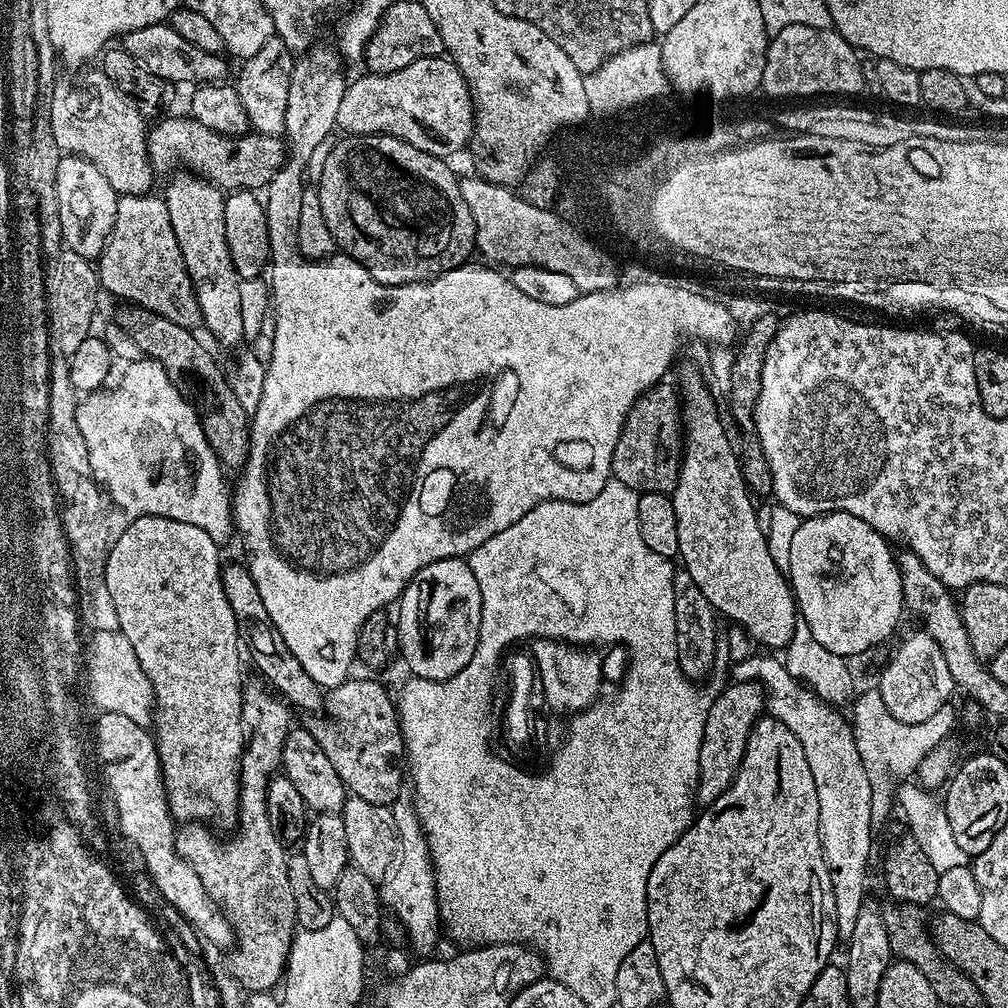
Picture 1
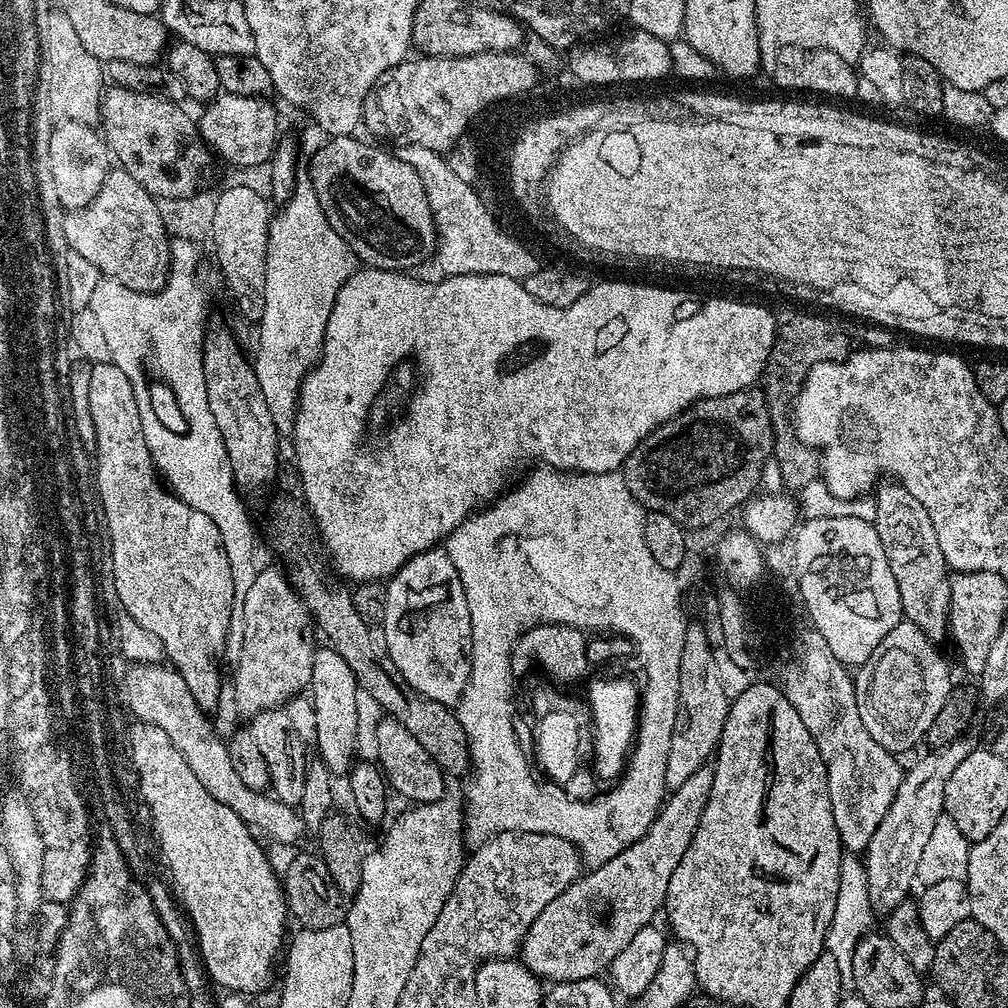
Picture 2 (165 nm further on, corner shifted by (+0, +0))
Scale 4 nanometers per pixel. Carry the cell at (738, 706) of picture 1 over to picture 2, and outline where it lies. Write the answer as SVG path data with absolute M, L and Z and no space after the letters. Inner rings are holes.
M706 763L696 770L677 788L671 789L670 795L660 806L660 813L654 818L650 830L638 842L620 852L610 862L600 864L599 867L581 875L526 930L524 943L518 949L518 960L537 978L552 984L562 982L578 982L591 980L601 975L600 971L611 969L614 958L622 954L622 949L627 946L646 925L653 923L658 913L664 907L666 886L670 886L670 877L678 862L682 862L682 854L692 841L692 835L698 830L698 822L702 818L702 810L706 810L706 802L710 802L710 786L714 782L712 764Z

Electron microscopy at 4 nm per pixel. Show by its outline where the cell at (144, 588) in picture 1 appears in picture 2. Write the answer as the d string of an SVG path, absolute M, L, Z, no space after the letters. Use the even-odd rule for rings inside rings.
M92 364L89 406L96 435L95 495L112 539L110 578L114 582L116 600L142 630L150 630L156 637L167 663L182 674L200 709L210 710L220 700L220 664L234 602L234 578L230 578L230 562L226 559L226 546L222 546L222 534L218 534L218 526L214 526L202 510L186 506L186 502L179 500L175 492L162 483L142 434L138 402L130 378L126 378L116 364Z

